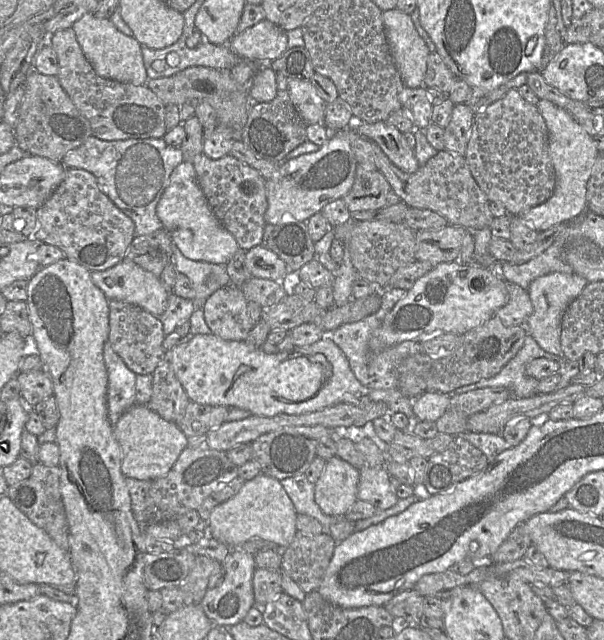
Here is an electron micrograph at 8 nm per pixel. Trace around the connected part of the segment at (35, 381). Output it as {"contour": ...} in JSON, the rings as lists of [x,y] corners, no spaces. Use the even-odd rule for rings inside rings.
{"contour":[[[46,370],[18,372],[16,378],[20,396],[32,407],[54,395],[53,382]]]}

